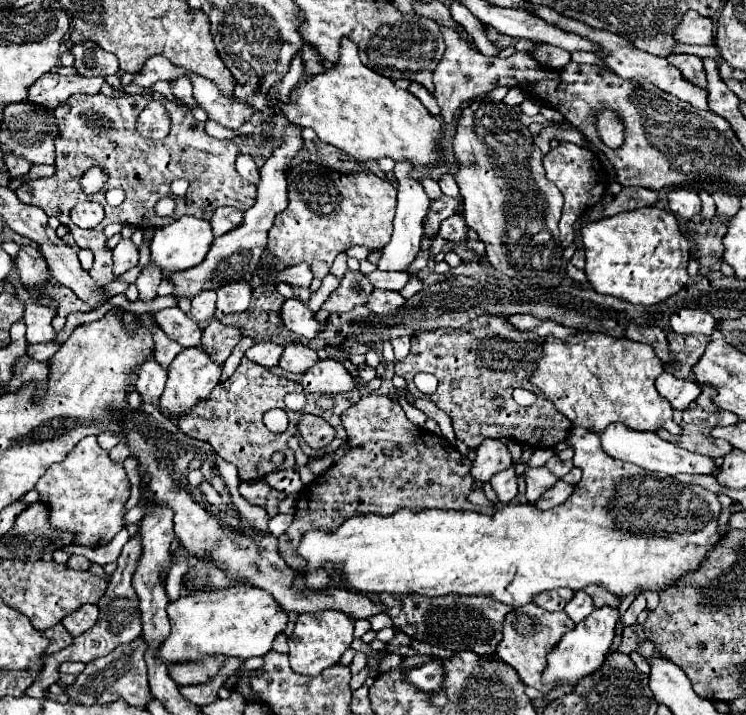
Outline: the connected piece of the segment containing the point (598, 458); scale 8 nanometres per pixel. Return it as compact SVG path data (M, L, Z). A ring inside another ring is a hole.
M579 427L569 433L569 441L575 451L573 463L583 471L583 477L565 503L549 511L539 511L531 503L509 503L497 509L493 517L479 515L475 511L439 509L425 509L419 513L401 509L389 517L351 517L335 533L305 533L299 545L299 555L307 561L307 569L305 577L295 579L295 587L325 589L331 583L347 583L357 593L419 593L427 597L449 593L493 595L505 605L519 607L531 603L537 593L559 587L583 589L587 585L599 585L619 599L635 591L661 593L685 575L697 571L709 551L727 535L727 531L719 533L721 503L717 495L701 485L683 485L675 481L675 477L651 473L625 461L615 461L601 449L599 437L587 435L593 433ZM327 561L335 565L333 579L323 569Z

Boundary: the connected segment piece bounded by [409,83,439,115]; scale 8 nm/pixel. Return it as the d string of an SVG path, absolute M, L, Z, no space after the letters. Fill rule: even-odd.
M411 83L411 85L409 85L409 93L413 93L413 95L427 107L427 111L429 111L431 115L439 115L439 107L437 107L435 97L433 97L427 89L423 89L423 85Z

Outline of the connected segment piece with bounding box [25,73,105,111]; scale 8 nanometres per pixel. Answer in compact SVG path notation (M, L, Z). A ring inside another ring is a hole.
M47 73L39 77L27 89L27 103L33 103L41 109L53 111L63 105L75 93L95 95L103 85L103 77L79 77L79 75L61 75L61 73Z

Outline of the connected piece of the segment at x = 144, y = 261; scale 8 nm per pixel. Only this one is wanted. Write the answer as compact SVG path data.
M149 239L143 241L143 245L139 247L139 253L141 253L141 259L139 259L139 267L141 267L141 273L135 281L137 289L139 289L139 299L141 301L151 301L157 297L157 287L163 279L163 271L153 265L151 261L151 253L149 253Z

